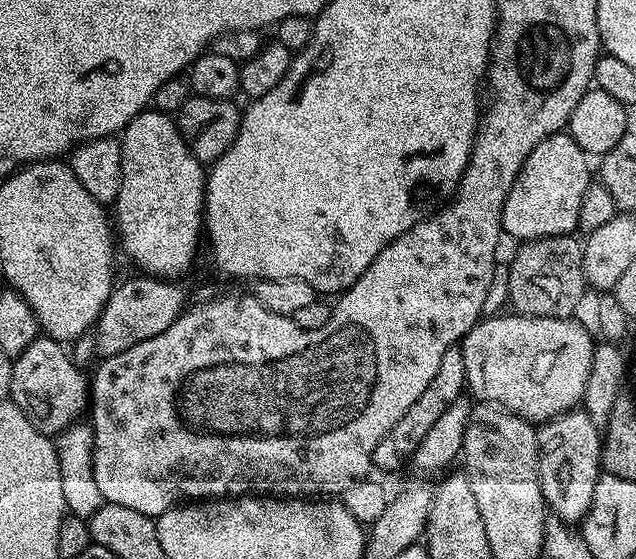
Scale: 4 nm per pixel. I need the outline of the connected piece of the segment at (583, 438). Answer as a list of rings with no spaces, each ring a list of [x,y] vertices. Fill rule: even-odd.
[[[575,408],[537,427],[538,475],[547,507],[567,524],[581,523],[590,511],[592,494],[602,470],[600,428],[592,424],[585,410]]]

